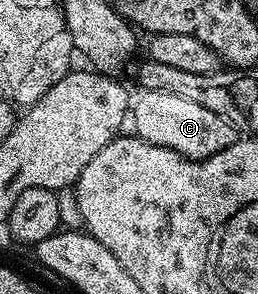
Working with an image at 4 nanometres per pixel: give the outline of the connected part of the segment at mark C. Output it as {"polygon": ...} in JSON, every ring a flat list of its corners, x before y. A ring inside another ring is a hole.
{"polygon":[[145,90,136,95,131,106,131,122,136,137,163,148,171,148,185,158,206,158,215,156,223,148,239,141,239,131,223,116,215,116,215,112,186,100,184,96,174,96,172,92,151,92]]}

